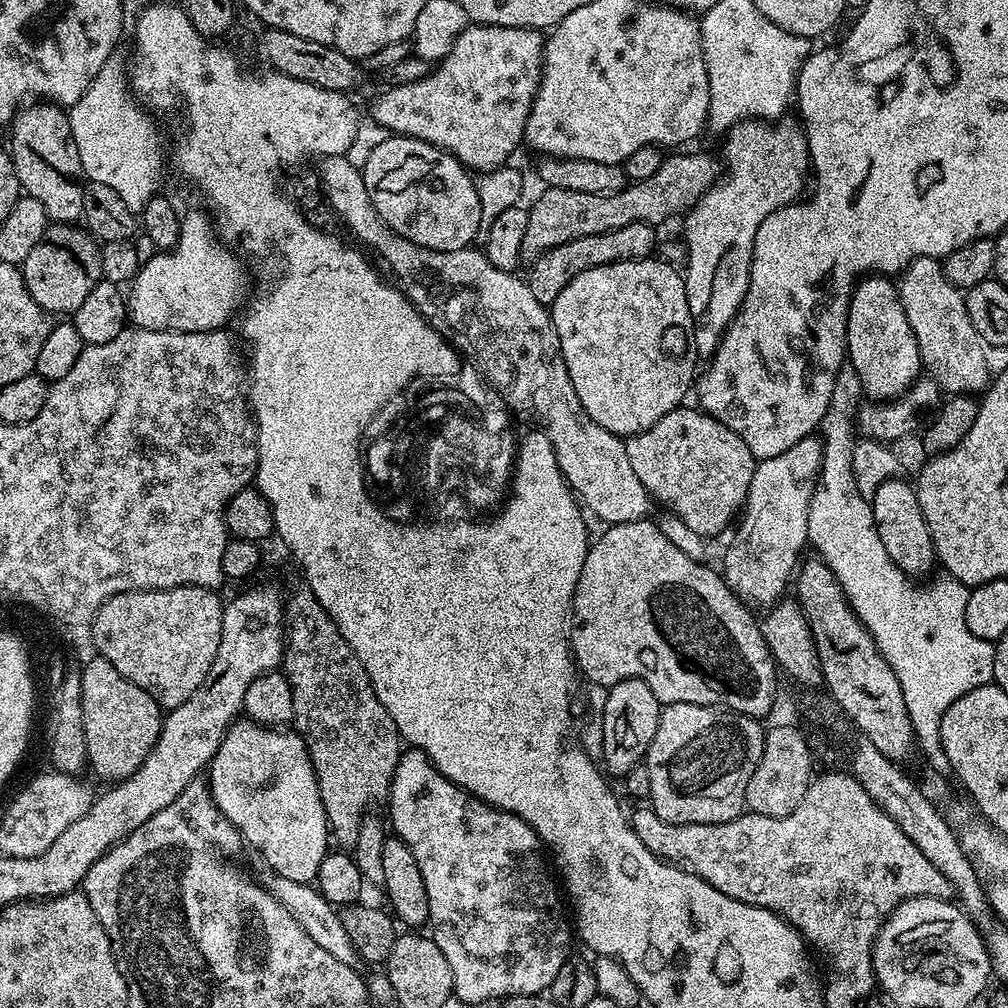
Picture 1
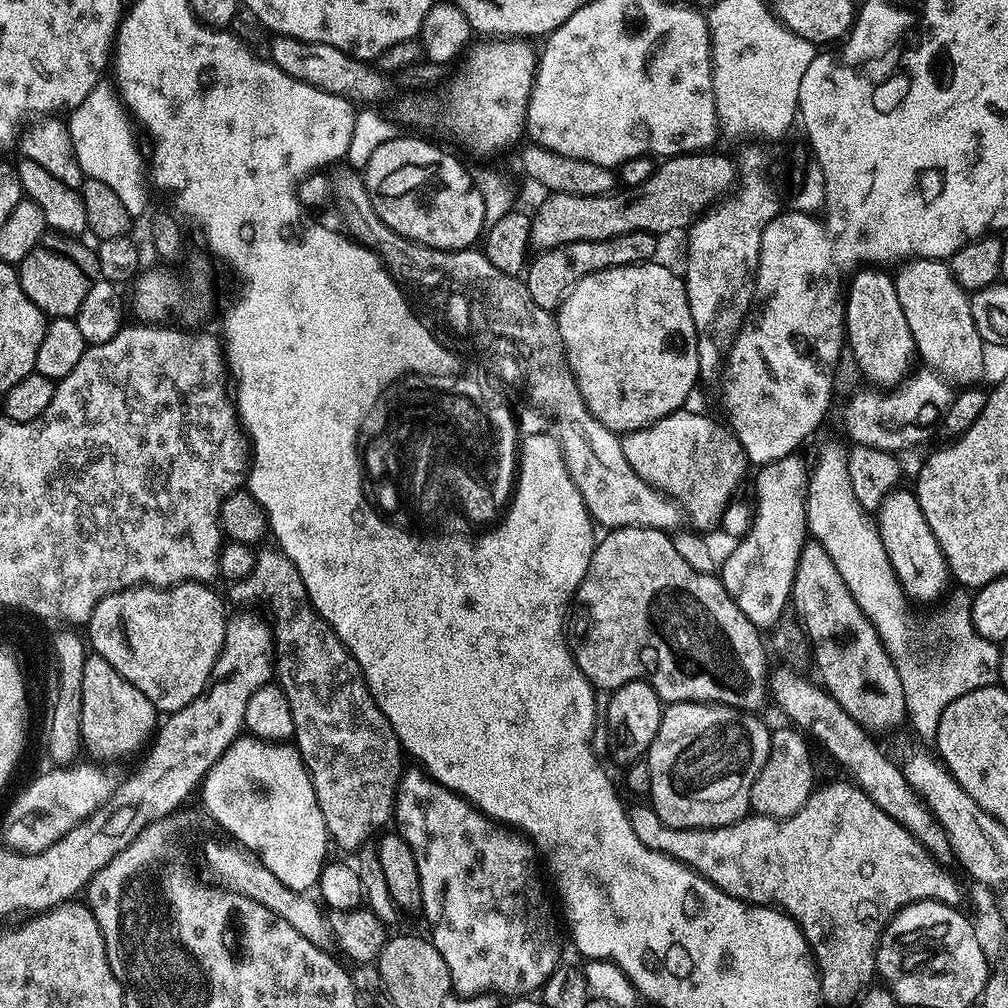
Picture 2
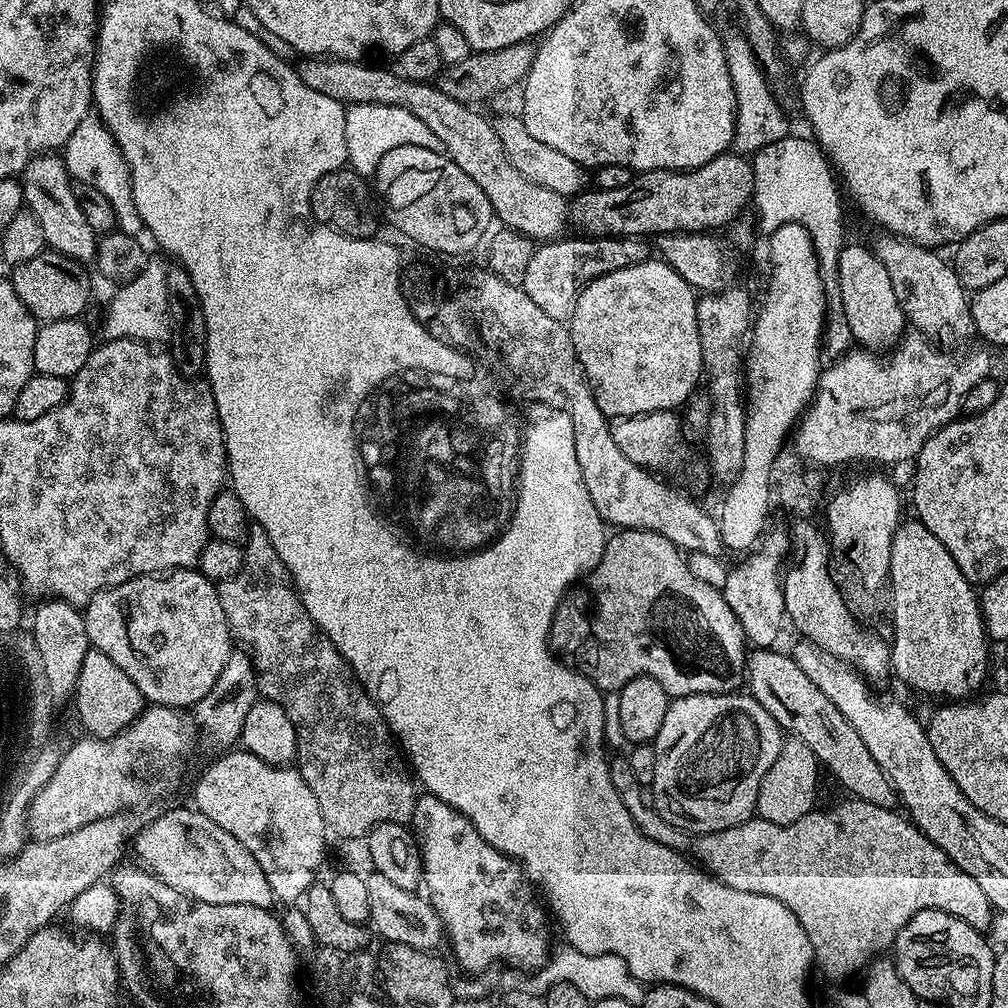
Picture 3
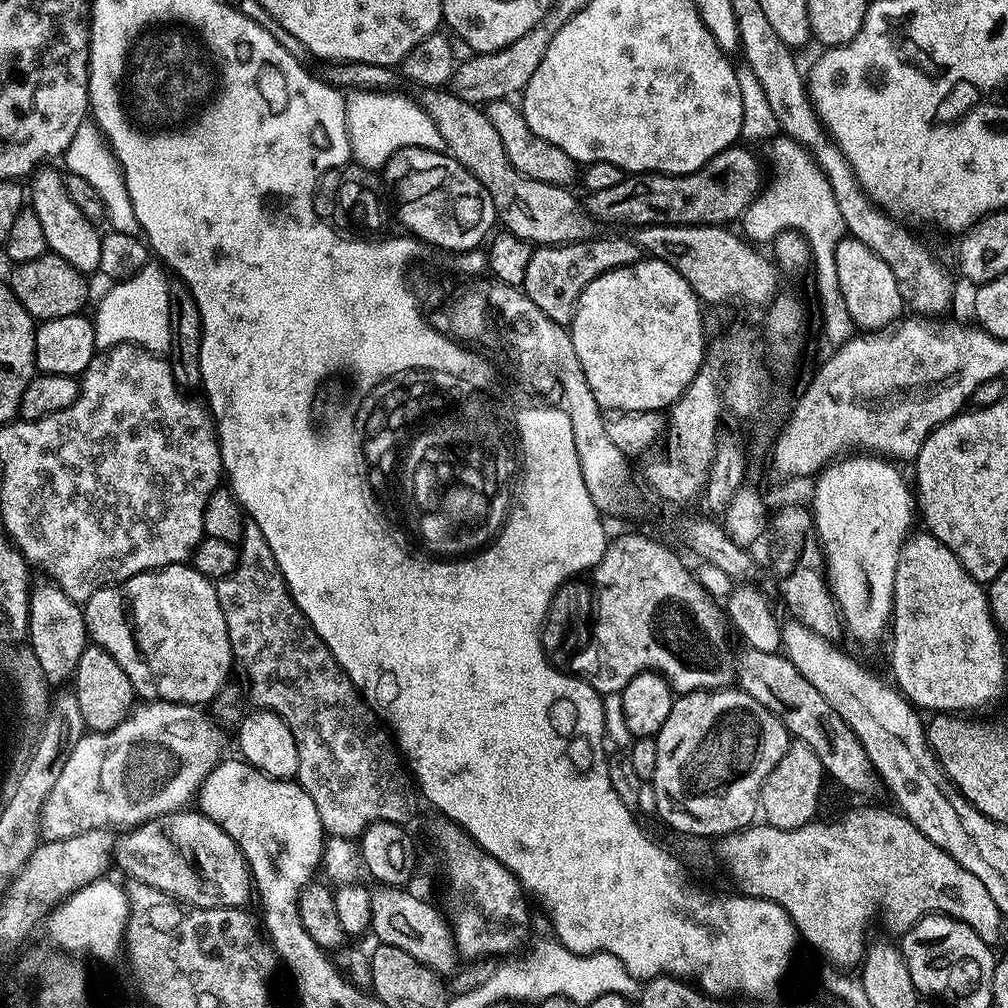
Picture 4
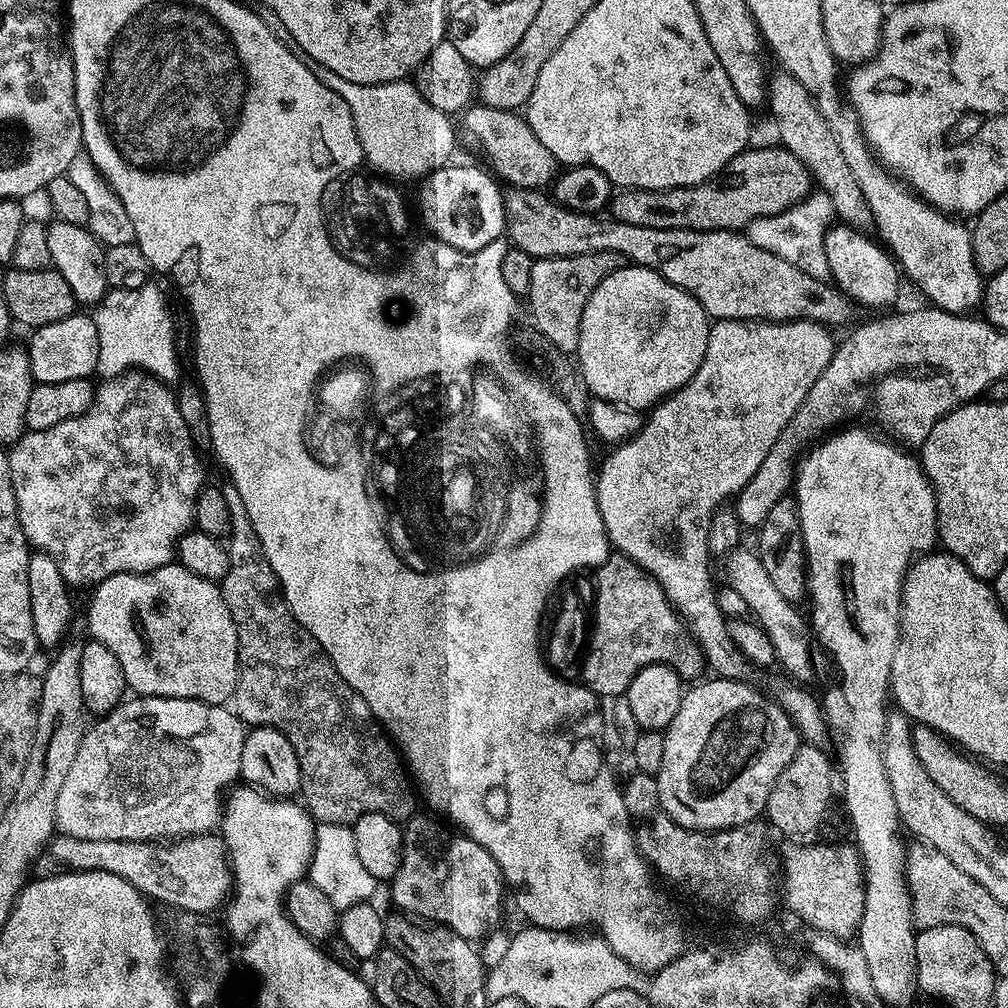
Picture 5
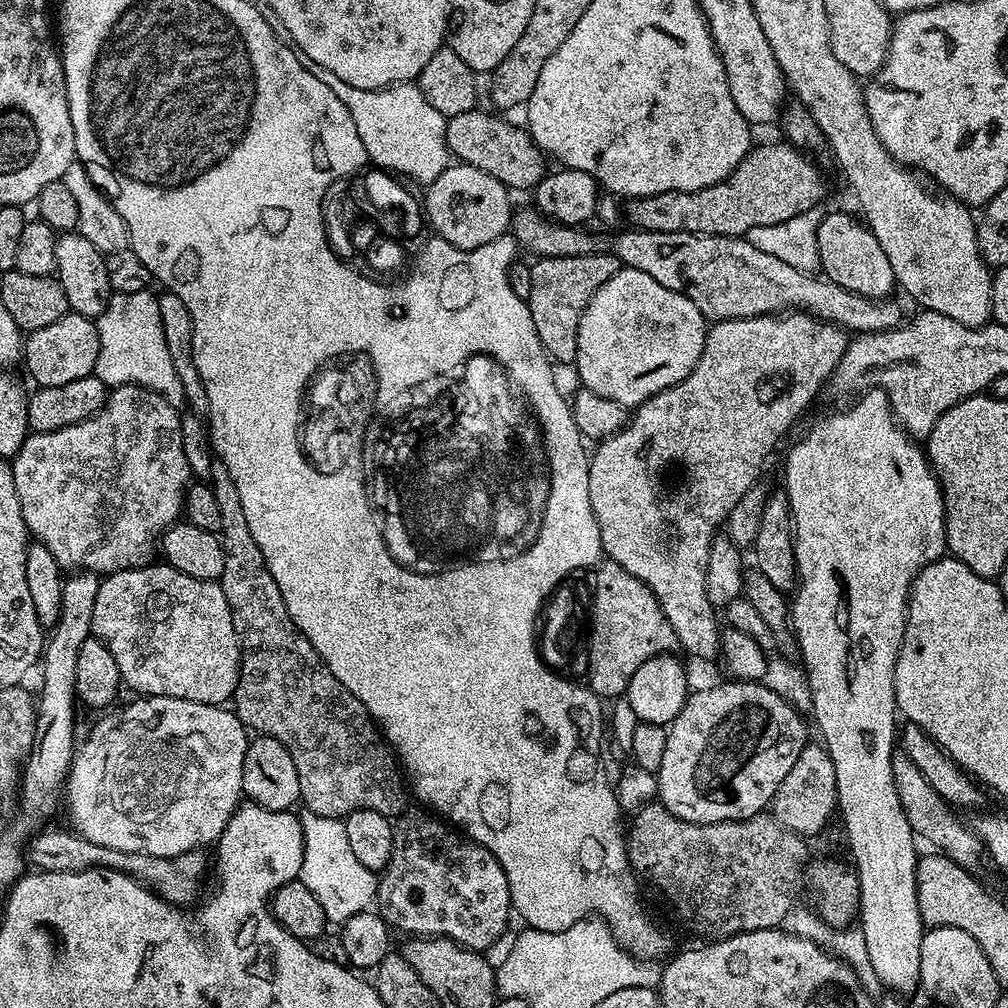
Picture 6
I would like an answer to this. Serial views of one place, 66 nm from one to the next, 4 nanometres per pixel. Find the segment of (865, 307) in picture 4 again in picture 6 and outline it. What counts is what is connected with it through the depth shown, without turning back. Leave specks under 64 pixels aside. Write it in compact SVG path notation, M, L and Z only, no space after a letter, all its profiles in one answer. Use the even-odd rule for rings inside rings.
M839 210L828 212L818 226L817 242L820 268L827 279L870 300L882 300L893 295L892 288L895 289L897 283L890 258L886 258L886 250L882 250L878 238L874 238L871 230L855 215Z

